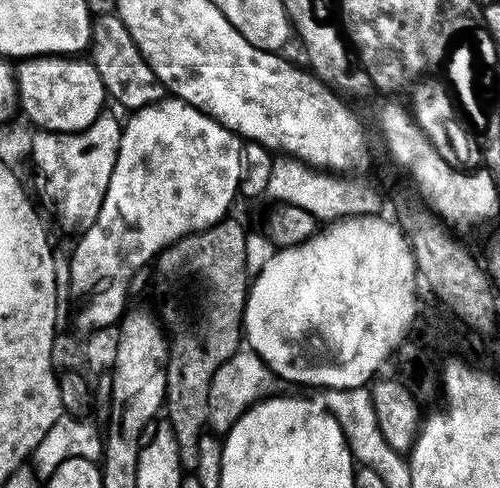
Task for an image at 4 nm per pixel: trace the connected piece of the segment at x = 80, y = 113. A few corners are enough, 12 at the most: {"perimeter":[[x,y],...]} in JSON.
{"perimeter":[[84,58],[19,65],[23,115],[46,132],[84,132],[110,100]]}

